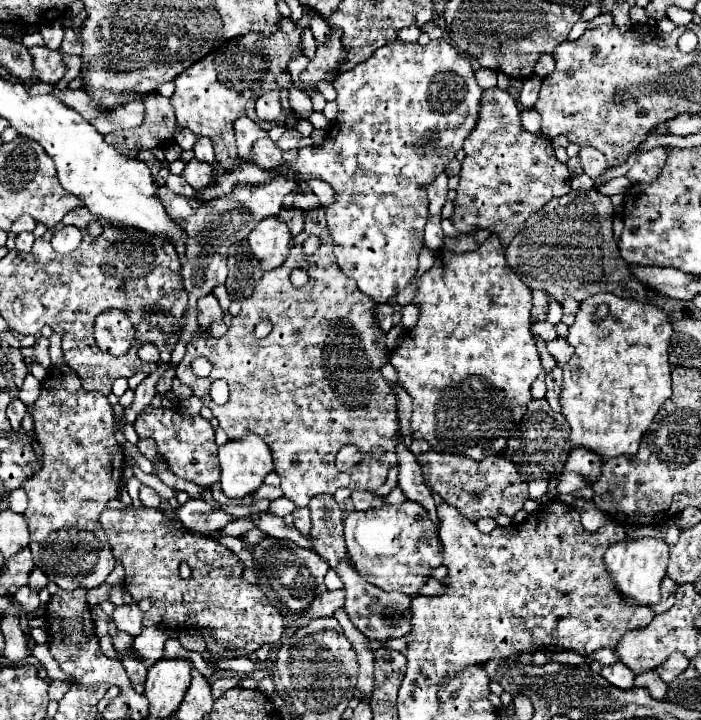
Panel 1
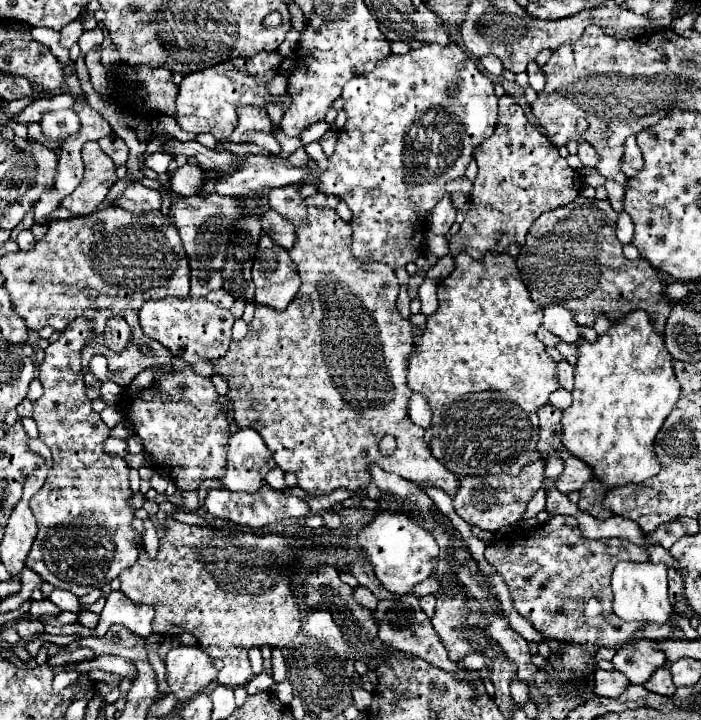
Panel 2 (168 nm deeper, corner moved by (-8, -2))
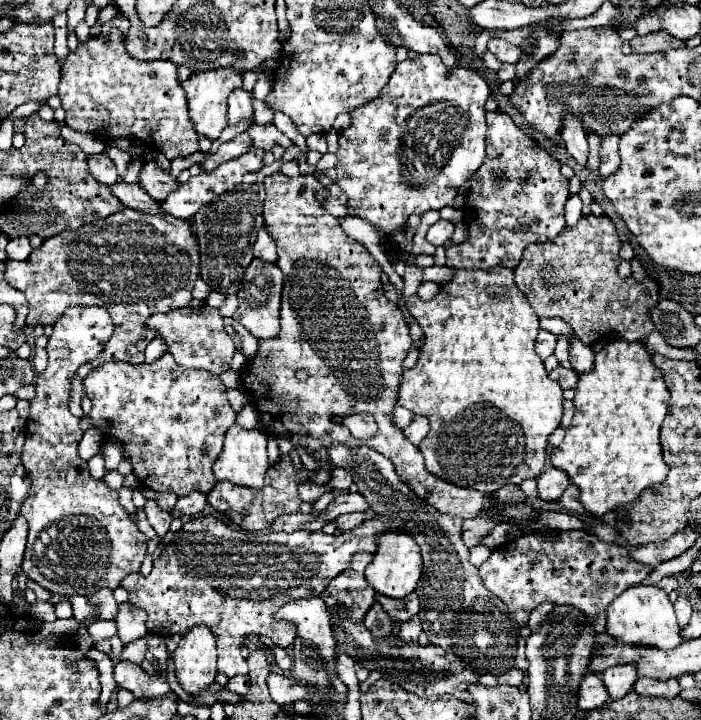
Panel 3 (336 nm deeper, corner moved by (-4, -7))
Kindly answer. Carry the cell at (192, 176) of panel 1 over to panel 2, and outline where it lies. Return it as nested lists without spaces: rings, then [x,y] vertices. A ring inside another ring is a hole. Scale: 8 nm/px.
[[[196,165],[178,167],[170,175],[170,191],[182,197],[190,197],[192,193],[200,193],[200,173],[202,169]]]

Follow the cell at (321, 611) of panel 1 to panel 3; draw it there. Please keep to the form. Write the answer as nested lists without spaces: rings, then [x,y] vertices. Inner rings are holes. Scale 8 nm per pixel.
[[[378,602],[372,604],[372,610],[368,610],[368,614],[364,616],[364,624],[366,624],[368,630],[376,632],[376,638],[388,636],[392,632],[392,622]]]

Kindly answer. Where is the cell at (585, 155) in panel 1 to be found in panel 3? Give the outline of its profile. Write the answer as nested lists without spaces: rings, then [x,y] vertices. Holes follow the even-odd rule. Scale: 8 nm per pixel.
[[[568,114],[568,118],[564,120],[564,128],[562,128],[562,138],[566,142],[566,150],[568,154],[582,166],[586,166],[588,160],[588,142],[586,142],[586,132],[582,128],[582,124]]]

